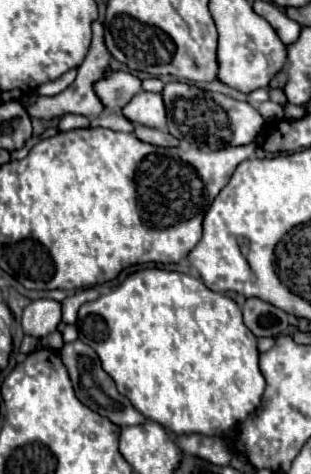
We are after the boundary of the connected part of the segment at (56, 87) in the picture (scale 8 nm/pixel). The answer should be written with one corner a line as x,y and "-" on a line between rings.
69,70
69,72
65,72
61,78
49,82
49,84
41,84
41,86
39,86
39,94
55,96
55,94
63,92
63,90
73,82
73,80
75,80
75,70

